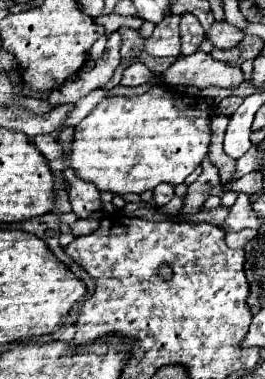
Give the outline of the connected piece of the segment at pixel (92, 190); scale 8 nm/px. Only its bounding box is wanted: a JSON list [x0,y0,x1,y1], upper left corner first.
[63,166,101,218]

